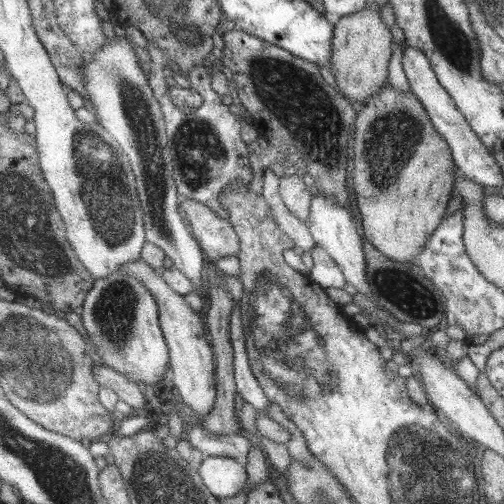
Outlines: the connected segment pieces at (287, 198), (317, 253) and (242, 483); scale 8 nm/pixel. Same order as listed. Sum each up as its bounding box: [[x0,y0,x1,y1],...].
[[278,172,312,221],[308,245,346,289],[197,456,247,498]]

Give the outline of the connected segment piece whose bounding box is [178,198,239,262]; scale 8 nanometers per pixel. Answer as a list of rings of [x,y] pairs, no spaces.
[[[191,198],[181,200],[178,208],[205,259],[214,262],[238,254],[238,237],[226,219],[219,218],[208,206]]]

